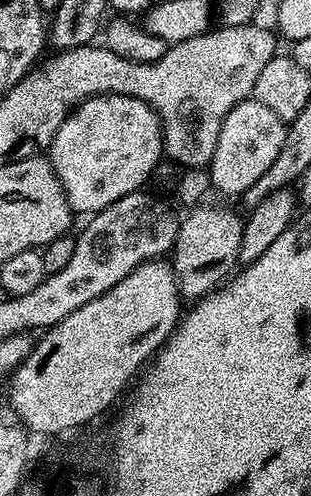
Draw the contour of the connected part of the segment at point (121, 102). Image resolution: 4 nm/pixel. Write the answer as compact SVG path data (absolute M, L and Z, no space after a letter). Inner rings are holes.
M96 94L78 105L66 117L64 124L60 124L60 132L56 132L48 147L48 157L64 188L71 211L75 215L93 216L147 185L145 182L149 180L150 173L164 158L162 123L154 110L140 100L119 94Z

